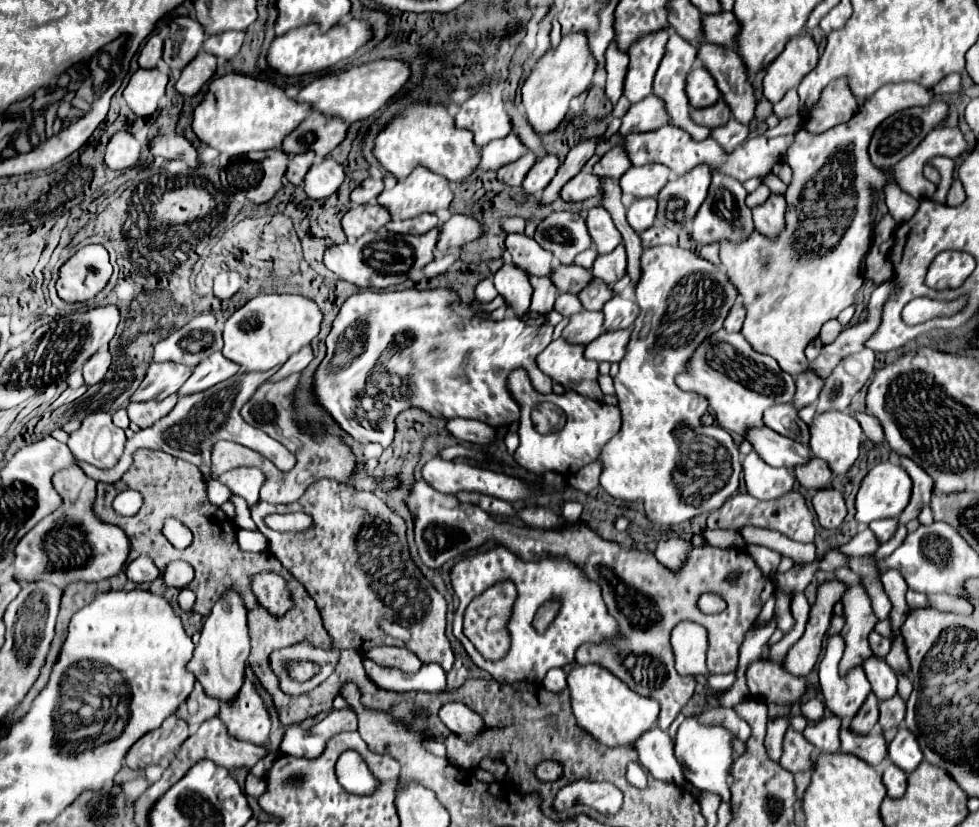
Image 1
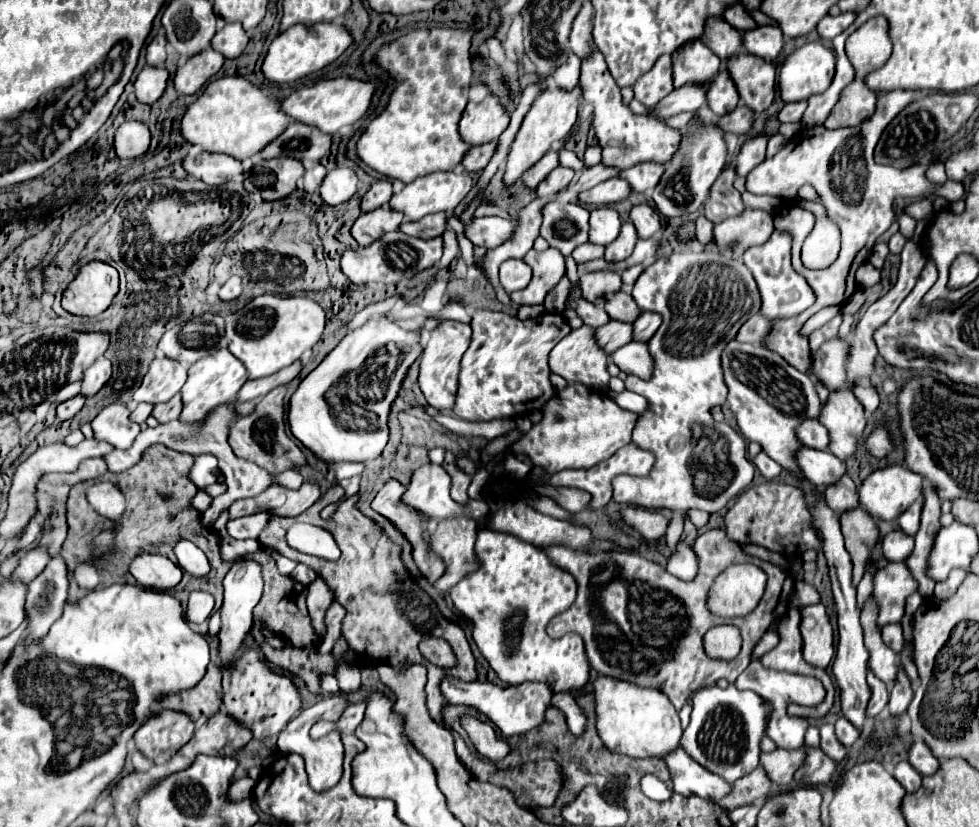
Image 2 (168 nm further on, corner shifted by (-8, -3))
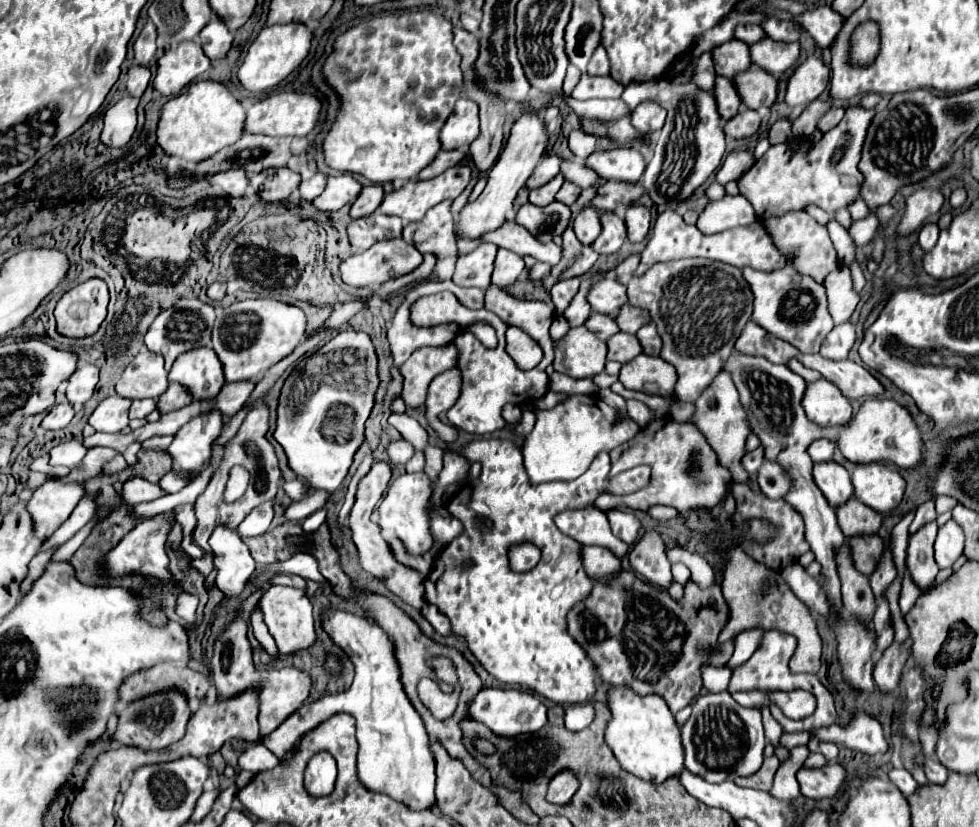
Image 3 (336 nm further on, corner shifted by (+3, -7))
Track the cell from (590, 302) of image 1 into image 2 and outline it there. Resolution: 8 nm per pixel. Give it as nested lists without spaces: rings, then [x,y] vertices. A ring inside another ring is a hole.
[[[616,292],[614,296],[608,296],[604,308],[606,312],[610,312],[610,318],[620,320],[620,322],[630,322],[630,324],[642,314],[634,298],[626,292]]]

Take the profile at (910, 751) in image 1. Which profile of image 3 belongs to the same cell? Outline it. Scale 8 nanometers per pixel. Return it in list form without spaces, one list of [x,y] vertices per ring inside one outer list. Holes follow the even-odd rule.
[[[935,758],[925,760],[923,770],[925,770],[925,776],[931,784],[943,784],[947,780],[947,774],[949,774],[949,770],[943,764],[939,764],[939,760],[935,760]]]

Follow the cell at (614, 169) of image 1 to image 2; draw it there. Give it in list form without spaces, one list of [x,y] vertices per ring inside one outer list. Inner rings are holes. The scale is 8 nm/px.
[[[602,164],[592,166],[592,168],[586,168],[584,172],[580,172],[578,180],[568,186],[568,192],[576,196],[576,194],[580,194],[580,192],[584,192],[584,190],[590,190],[590,188],[594,188],[596,184],[600,184],[600,182],[604,182],[604,180],[610,180],[610,178],[614,178],[614,176],[618,176],[618,172],[614,172],[614,168],[602,168]]]

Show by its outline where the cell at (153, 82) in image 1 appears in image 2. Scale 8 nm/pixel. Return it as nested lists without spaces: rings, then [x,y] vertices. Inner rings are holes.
[[[144,66],[142,72],[138,74],[134,88],[136,88],[136,98],[144,104],[154,104],[164,88],[166,88],[168,72],[166,68],[154,68],[154,66]]]

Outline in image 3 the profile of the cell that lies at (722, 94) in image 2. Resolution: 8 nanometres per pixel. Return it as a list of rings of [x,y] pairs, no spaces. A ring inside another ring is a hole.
[[[717,76],[713,92],[715,92],[715,102],[717,102],[717,108],[719,108],[719,114],[723,120],[729,120],[731,116],[735,116],[739,112],[741,98],[729,78]]]

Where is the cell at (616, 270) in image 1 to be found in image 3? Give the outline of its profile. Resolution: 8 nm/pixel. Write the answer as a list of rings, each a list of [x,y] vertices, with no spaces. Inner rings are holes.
[[[603,212],[601,216],[601,224],[603,224],[603,232],[599,234],[599,238],[591,244],[591,248],[597,254],[615,254],[625,238],[627,238],[627,228],[623,218],[619,218],[615,212]]]

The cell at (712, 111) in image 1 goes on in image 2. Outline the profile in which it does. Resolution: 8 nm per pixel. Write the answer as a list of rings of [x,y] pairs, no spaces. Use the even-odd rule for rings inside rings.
[[[740,102],[738,108],[726,116],[722,116],[718,120],[718,126],[724,130],[724,132],[732,132],[732,134],[748,134],[754,126],[754,112],[744,104]]]

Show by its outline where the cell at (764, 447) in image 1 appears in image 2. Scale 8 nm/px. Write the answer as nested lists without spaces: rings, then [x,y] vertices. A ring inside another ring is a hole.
[[[802,448],[796,460],[804,476],[820,488],[836,484],[846,474],[846,464],[840,458],[832,456],[832,452],[826,452],[826,450],[820,452],[820,450]]]

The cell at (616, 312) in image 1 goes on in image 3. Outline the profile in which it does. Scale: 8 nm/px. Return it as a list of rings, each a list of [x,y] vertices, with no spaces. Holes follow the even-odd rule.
[[[645,324],[643,328],[639,328],[639,332],[635,334],[639,344],[643,344],[643,354],[647,356],[657,356],[659,348],[661,348],[661,340],[655,332],[655,324]]]

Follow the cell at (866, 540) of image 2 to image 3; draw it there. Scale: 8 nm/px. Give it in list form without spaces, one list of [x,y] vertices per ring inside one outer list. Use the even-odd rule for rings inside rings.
[[[859,534],[849,538],[849,548],[851,548],[851,560],[863,576],[869,576],[881,556],[883,550],[883,540],[877,534]]]

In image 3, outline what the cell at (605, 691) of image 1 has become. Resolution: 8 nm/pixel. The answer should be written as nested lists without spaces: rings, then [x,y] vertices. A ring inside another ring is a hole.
[[[613,686],[607,690],[607,708],[611,712],[611,722],[605,728],[605,742],[623,770],[655,784],[661,784],[683,770],[679,728],[661,696],[639,696],[631,692],[631,688]]]

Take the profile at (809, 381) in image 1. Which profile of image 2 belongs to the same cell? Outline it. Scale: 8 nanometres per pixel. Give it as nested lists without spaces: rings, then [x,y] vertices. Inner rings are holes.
[[[838,336],[832,338],[832,340],[826,340],[822,344],[822,348],[816,352],[814,372],[818,372],[818,380],[822,384],[826,384],[828,390],[834,390],[834,388],[842,388],[844,386],[844,382],[846,382],[846,362],[848,362],[848,354],[850,354],[850,342],[838,338]]]

